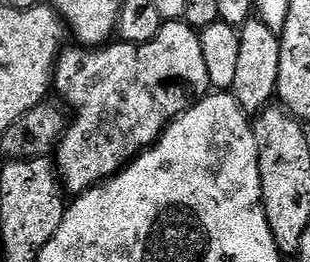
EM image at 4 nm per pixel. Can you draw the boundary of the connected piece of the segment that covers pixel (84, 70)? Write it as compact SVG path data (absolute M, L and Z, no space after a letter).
M183 19L167 21L158 34L154 34L154 38L145 44L109 42L88 51L80 46L75 47L65 47L59 53L54 69L54 92L70 109L70 119L54 149L56 174L68 194L89 192L103 180L115 176L145 148L151 148L173 120L209 95L212 88L202 55L200 33Z

